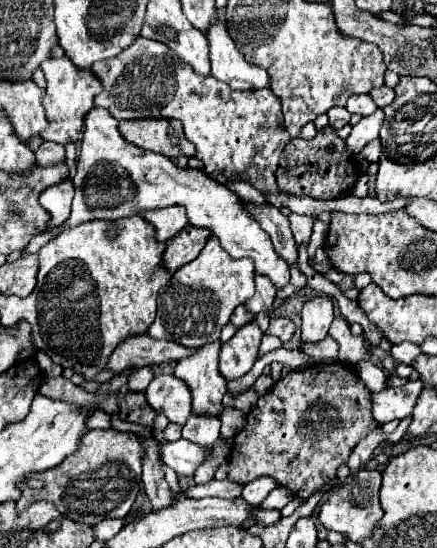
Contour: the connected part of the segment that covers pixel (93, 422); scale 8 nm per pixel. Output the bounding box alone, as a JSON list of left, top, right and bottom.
[87,410,111,430]

